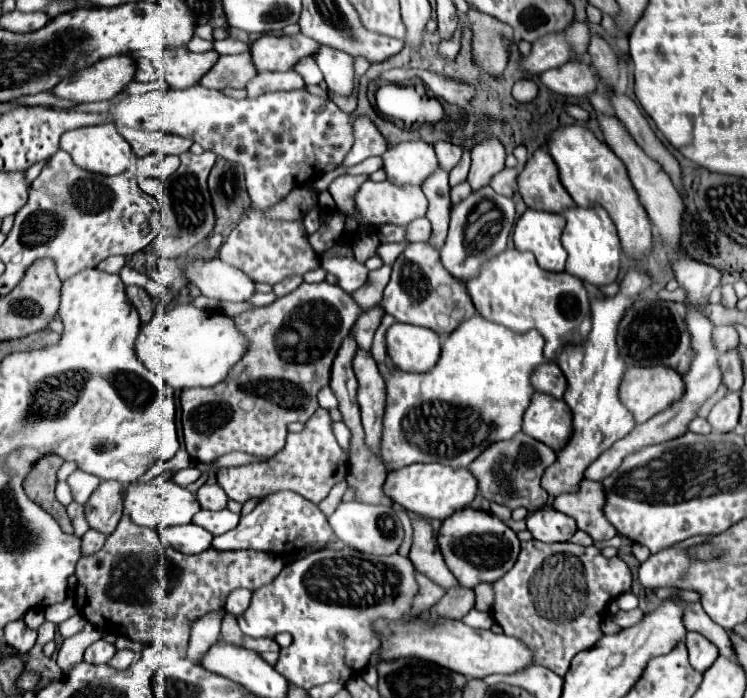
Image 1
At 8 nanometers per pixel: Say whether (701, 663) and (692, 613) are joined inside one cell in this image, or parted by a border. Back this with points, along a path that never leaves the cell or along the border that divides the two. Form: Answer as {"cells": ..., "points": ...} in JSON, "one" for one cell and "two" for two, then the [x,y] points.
{"cells":"two","points":[[688,631],[703,634],[707,640],[715,644],[719,649],[720,655]]}

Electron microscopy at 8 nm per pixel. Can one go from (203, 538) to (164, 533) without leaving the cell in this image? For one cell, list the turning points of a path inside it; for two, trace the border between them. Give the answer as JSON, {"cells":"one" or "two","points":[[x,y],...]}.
{"cells":"one","points":[[184,539]]}

